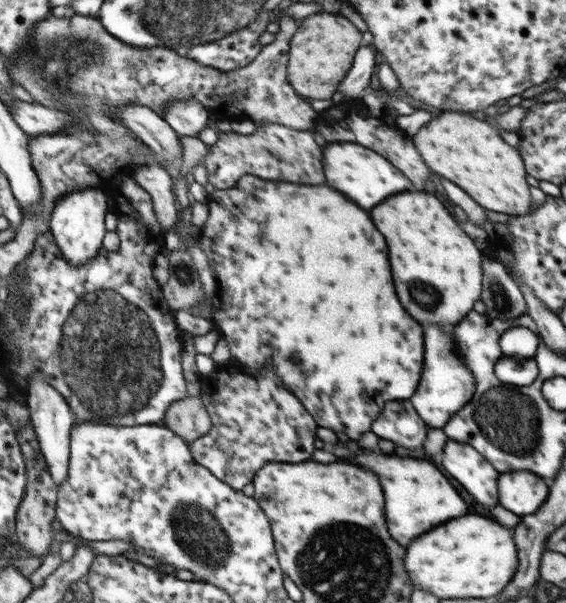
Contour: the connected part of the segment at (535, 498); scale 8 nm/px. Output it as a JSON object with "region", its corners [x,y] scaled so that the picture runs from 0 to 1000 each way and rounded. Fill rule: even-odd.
{"region":[[[912,781],[880,789],[882,836],[919,857],[949,849],[968,819],[970,803],[947,784]]]}

